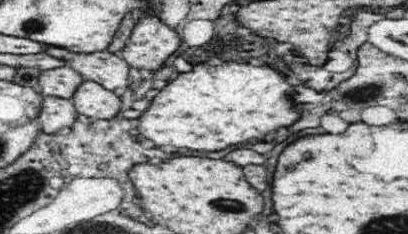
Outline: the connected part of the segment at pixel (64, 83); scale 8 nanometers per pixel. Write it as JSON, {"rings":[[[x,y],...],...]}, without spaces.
{"rings":[[[68,65],[50,70],[40,71],[38,85],[45,96],[56,96],[71,99],[78,86],[84,82],[81,74]]]}

